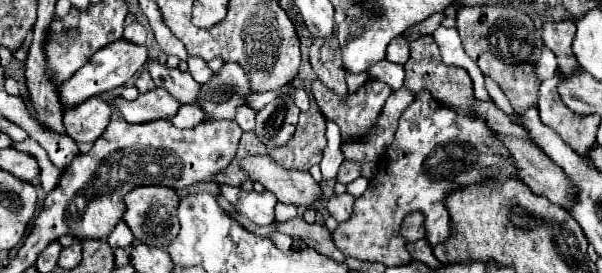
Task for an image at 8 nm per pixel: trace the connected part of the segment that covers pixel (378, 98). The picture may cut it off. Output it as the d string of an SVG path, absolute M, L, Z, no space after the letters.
M315 79L315 81L313 81L313 87L311 87L311 93L313 93L317 105L321 107L323 115L325 115L327 119L335 121L335 123L341 127L343 139L351 139L351 137L365 135L365 133L373 127L373 123L375 123L379 111L381 111L383 105L385 105L385 99L391 95L391 89L389 89L389 85L385 85L385 83L381 83L381 81L367 81L359 91L349 93L349 97L347 97L345 101L339 101L339 97L337 97L333 91L329 91L319 79Z

